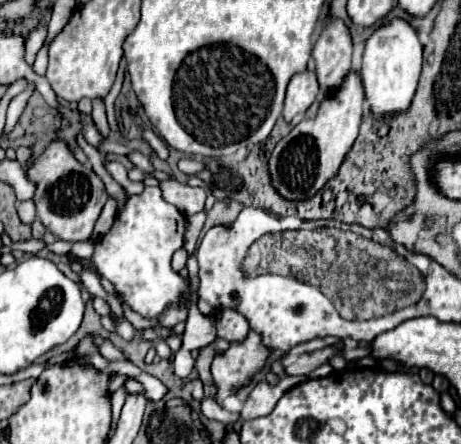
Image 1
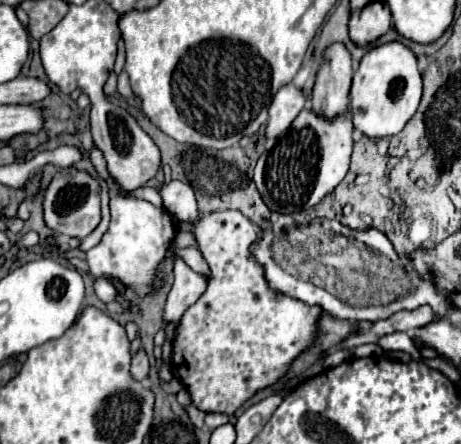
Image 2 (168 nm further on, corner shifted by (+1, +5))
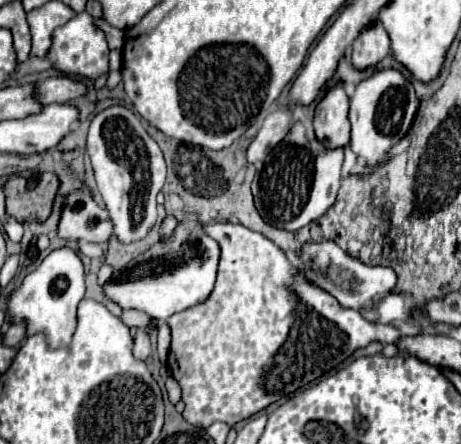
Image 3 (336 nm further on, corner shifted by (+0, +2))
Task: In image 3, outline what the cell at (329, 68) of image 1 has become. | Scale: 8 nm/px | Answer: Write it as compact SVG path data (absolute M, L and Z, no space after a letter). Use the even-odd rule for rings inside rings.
M343 83L327 91L315 109L313 129L325 147L345 147L349 143L349 97Z

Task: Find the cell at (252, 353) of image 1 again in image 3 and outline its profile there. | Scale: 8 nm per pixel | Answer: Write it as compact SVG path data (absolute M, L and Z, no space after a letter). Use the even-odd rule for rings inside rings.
M207 223L203 225L203 231L215 239L219 243L219 249L221 249L221 259L219 259L219 271L217 271L217 283L215 283L215 289L211 291L211 295L207 297L207 301L203 303L197 303L181 313L175 313L167 319L169 327L171 327L171 351L169 351L169 359L167 359L167 367L171 371L171 375L177 379L177 383L181 385L183 389L183 403L185 403L185 411L183 411L183 417L197 425L197 427L209 427L211 423L215 421L223 421L227 425L235 425L237 421L243 421L247 417L251 417L253 413L265 409L267 405L275 403L277 399L281 399L283 395L291 395L293 391L297 391L299 387L307 385L307 383L313 383L315 379L319 379L323 373L331 371L333 367L337 367L339 363L343 363L355 349L359 347L365 347L369 341L381 341L381 343L397 343L401 339L401 333L393 327L393 325L373 325L369 323L367 319L361 317L359 311L353 311L353 309L341 309L337 299L333 299L329 293L321 291L319 287L311 285L295 267L293 263L285 257L285 253L271 241L267 239L265 235L261 233L255 233L251 229L247 229L245 225L237 225L237 223Z

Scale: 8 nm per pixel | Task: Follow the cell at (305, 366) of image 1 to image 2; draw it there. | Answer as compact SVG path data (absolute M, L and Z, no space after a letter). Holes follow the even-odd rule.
M424 304L424 308L416 308L416 310L396 312L396 314L392 314L386 320L374 322L374 326L368 332L352 334L350 338L344 340L342 348L356 348L360 344L378 342L382 336L392 334L392 332L412 332L416 328L422 328L424 324L430 324L432 320L440 320L440 316L436 316L432 312L432 308L428 308L428 304Z

